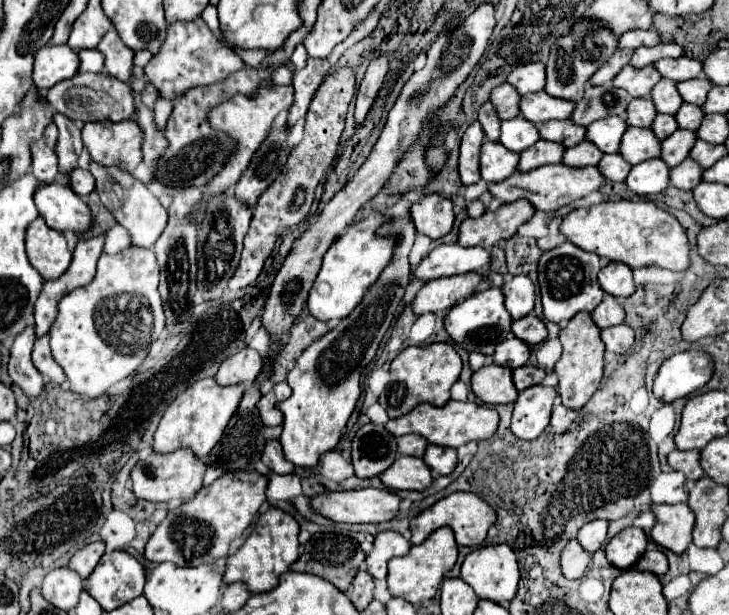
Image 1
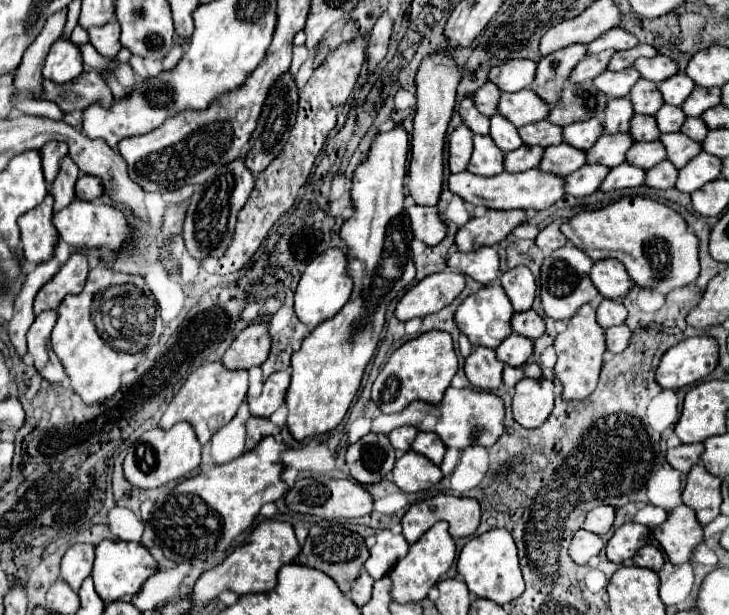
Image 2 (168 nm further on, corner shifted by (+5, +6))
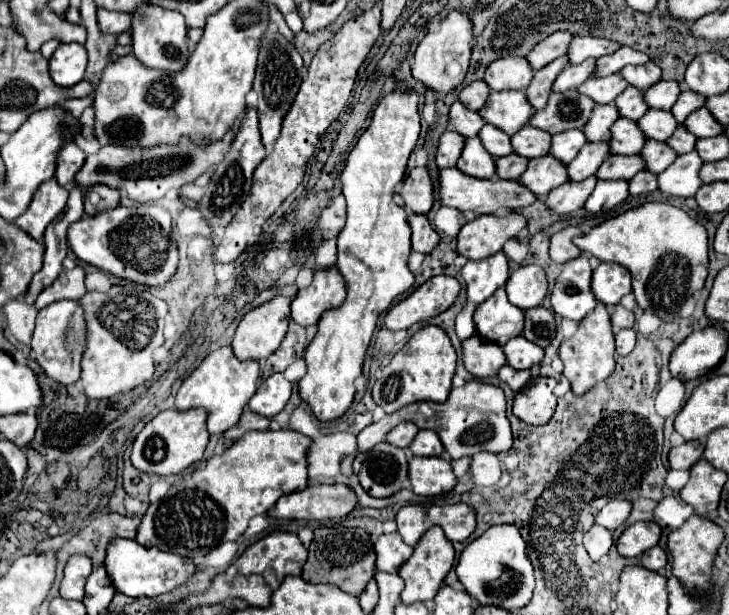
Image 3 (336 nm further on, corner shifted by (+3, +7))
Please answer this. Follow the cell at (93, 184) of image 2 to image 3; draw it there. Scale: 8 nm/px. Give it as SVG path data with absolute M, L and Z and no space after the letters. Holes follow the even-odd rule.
M103 184L87 188L85 194L85 212L87 216L97 216L101 212L107 212L111 208L119 206L119 190L105 188Z

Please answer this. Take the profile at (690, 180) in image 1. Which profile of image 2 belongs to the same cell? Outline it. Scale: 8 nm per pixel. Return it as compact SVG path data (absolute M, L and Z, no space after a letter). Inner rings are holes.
M661 161L659 165L655 165L653 169L647 171L645 185L655 187L655 189L671 189L673 181L677 181L677 171L679 169L669 165L669 161Z

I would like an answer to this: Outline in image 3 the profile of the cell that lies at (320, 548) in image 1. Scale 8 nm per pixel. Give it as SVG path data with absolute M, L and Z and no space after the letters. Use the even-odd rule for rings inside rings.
M317 528L309 546L309 558L303 566L301 578L311 584L333 584L347 594L359 596L375 574L375 550L369 534L363 528Z

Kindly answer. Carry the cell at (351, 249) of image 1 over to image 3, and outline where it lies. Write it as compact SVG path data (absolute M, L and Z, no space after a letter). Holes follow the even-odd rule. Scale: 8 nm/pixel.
M337 268L315 272L311 286L299 290L291 302L291 318L301 326L313 326L325 310L343 304L345 294L345 280Z

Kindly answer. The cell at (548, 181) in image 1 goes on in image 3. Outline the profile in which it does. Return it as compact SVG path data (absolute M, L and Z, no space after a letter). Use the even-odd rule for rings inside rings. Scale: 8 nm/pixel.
M447 168L439 170L439 200L443 206L457 208L459 212L475 212L477 216L481 214L493 214L497 208L523 208L533 204L537 198L521 186L517 180L479 180L473 176L465 176L457 168Z

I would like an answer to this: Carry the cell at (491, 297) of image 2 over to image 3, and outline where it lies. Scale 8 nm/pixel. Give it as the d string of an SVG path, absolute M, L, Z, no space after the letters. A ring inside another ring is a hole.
M499 288L475 310L475 328L479 336L499 346L505 346L507 340L523 332L523 320L525 320L523 310L507 300L505 288Z

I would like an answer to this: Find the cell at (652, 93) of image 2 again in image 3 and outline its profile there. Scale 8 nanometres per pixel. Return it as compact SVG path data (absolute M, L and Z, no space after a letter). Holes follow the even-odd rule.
M627 86L617 98L615 98L615 106L619 110L621 118L629 118L629 120L639 120L649 108L647 104L643 104L643 92Z

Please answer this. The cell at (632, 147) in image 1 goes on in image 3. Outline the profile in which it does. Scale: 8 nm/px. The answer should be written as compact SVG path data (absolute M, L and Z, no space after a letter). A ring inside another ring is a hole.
M587 142L575 160L567 164L567 176L573 182L581 182L589 176L593 176L599 168L599 164L609 156L609 144L607 142Z

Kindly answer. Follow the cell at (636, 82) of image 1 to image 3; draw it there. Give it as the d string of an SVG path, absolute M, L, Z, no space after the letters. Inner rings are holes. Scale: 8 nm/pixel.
M611 74L607 78L591 78L577 90L585 96L589 96L595 104L609 104L619 96L629 84L621 78L621 74Z

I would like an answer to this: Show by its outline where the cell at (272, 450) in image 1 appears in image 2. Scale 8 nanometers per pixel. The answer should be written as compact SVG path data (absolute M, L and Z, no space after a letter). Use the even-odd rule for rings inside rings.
M251 417L247 421L247 441L257 445L263 437L279 437L281 435L281 427L273 425L269 419L259 419L259 417Z

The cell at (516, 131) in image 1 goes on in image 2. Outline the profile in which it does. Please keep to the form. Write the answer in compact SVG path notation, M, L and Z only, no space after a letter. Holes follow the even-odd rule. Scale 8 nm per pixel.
M499 113L491 117L491 133L489 135L503 153L509 153L523 145L521 137L517 133L517 127L511 121L505 121L505 117L499 117Z

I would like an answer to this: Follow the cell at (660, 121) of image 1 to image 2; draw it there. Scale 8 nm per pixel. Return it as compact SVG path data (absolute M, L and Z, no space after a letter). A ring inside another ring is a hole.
M635 115L631 119L629 133L635 141L655 141L661 135L661 131L657 129L657 121L653 121L651 115Z

